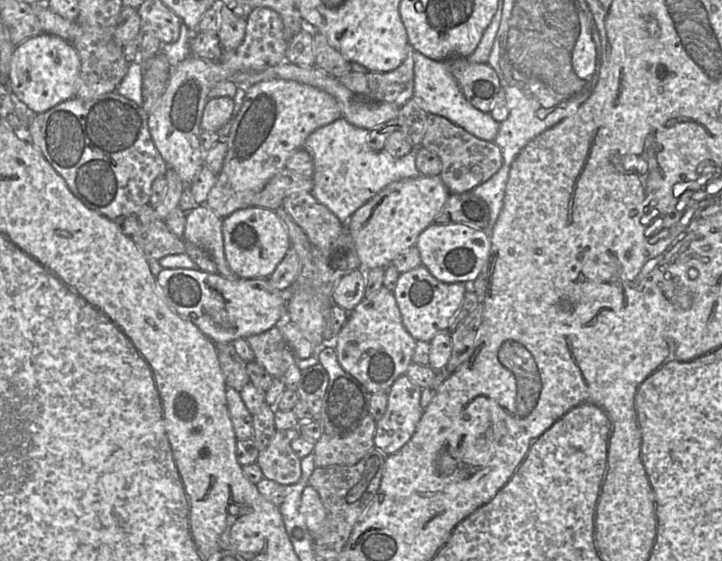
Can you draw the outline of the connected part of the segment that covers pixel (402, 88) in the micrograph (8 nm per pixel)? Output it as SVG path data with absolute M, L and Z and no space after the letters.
M409 45L406 59L390 72L349 72L339 81L357 97L375 102L393 103L402 106L413 98L414 52Z

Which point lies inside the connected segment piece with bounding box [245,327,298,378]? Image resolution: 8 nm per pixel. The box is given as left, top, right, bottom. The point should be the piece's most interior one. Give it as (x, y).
(271, 351)

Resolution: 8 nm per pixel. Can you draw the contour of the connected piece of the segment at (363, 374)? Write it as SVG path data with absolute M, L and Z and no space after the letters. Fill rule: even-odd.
M381 288L364 297L349 312L347 322L335 338L335 351L341 367L371 394L387 392L412 363L416 340L403 325L392 290Z

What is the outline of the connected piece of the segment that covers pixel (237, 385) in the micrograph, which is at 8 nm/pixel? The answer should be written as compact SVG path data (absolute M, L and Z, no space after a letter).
M218 343L216 350L226 386L240 392L249 382L247 362L238 356L232 343Z

